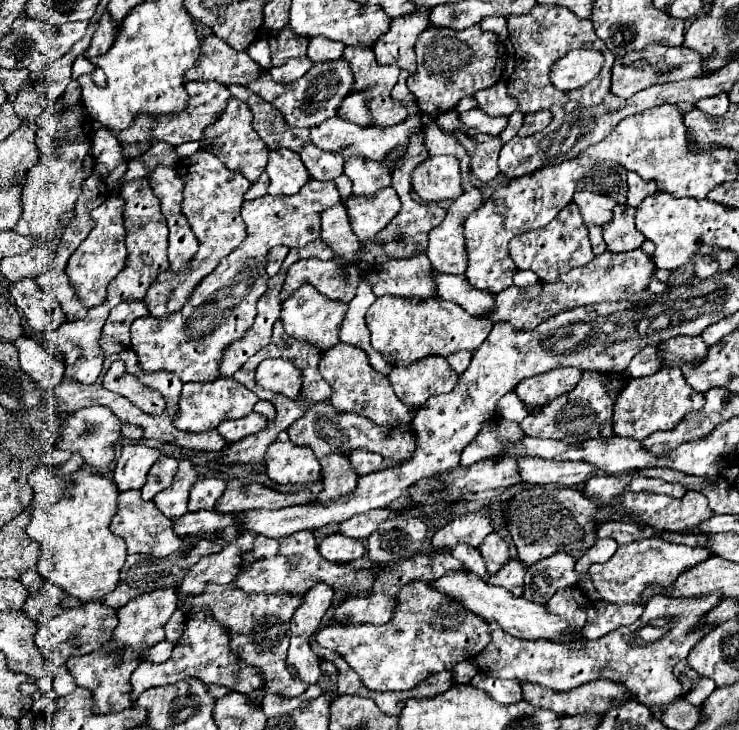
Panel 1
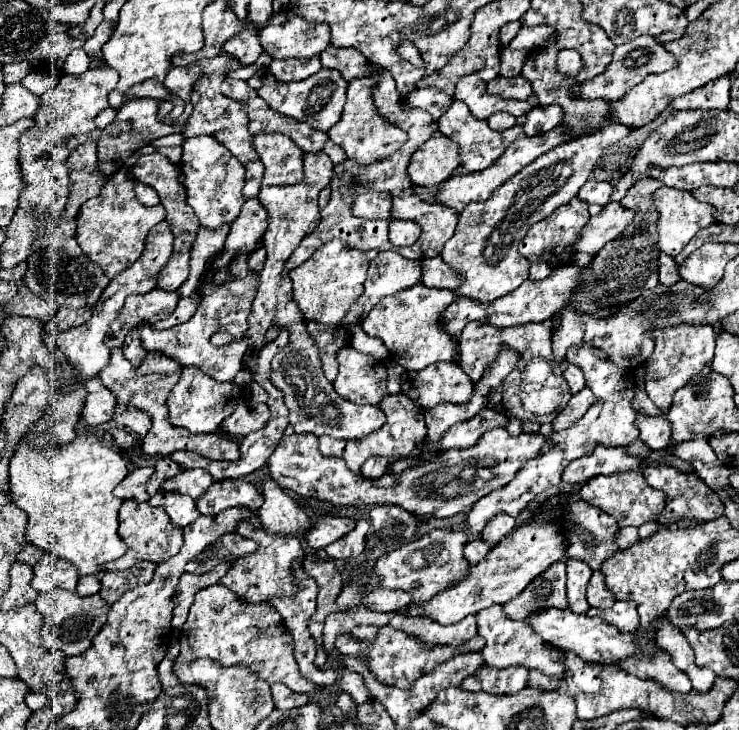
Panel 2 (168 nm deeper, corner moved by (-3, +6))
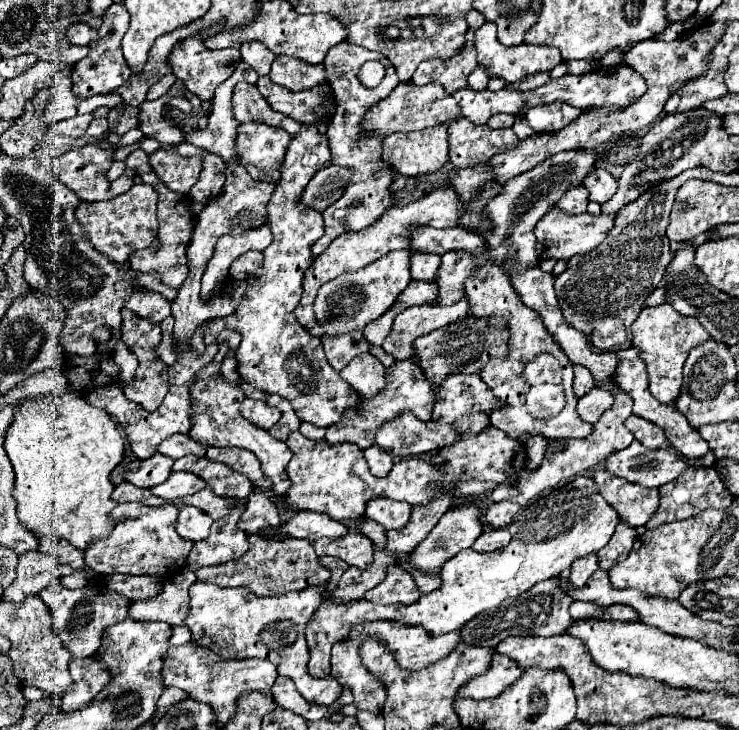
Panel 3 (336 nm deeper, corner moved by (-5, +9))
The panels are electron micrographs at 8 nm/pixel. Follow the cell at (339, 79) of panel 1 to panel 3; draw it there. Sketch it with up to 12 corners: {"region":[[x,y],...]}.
{"region":[[260,77],[256,87],[274,111],[314,125],[328,87],[292,91]]}

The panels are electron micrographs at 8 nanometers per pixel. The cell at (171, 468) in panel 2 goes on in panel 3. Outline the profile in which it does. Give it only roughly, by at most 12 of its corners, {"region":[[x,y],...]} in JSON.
{"region":[[152,455],[134,459],[122,473],[124,481],[136,487],[164,483],[172,459]]}

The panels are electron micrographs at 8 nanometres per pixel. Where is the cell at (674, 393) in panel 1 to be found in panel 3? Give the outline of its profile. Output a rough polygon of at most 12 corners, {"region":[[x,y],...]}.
{"region":[[628,417],[628,431],[648,449],[666,441],[664,431],[642,417]]}

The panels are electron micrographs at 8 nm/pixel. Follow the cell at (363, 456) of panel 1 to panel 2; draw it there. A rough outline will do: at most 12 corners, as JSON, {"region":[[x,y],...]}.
{"region":[[368,458],[362,464],[366,478],[378,478],[388,470],[388,458]]}

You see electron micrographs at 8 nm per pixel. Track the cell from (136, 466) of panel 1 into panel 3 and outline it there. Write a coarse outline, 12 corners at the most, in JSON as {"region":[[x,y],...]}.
{"region":[[120,483],[112,491],[116,503],[142,503],[160,507],[166,501],[150,489]]}

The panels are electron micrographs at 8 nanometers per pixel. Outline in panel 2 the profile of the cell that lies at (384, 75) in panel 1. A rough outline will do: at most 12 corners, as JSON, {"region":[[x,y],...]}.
{"region":[[374,78],[348,82],[342,118],[328,130],[350,160],[368,166],[408,134],[374,106]]}

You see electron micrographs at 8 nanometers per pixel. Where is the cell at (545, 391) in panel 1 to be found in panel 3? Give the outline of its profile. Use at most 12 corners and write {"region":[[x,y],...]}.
{"region":[[574,367],[574,395],[582,397],[594,387],[586,367]]}

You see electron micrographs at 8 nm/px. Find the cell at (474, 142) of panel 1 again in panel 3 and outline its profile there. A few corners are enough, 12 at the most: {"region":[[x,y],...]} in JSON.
{"region":[[450,123],[448,161],[472,167],[516,147],[512,129]]}

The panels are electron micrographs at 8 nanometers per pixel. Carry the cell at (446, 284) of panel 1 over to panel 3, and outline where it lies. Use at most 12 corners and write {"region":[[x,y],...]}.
{"region":[[410,251],[410,275],[434,281],[440,255]]}

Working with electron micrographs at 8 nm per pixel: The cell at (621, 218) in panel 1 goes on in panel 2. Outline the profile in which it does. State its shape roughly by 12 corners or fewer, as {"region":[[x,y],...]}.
{"region":[[610,202],[588,220],[576,252],[598,252],[634,220],[634,210]]}

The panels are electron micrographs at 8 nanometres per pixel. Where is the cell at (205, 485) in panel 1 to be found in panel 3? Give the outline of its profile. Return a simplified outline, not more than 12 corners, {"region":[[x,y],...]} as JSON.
{"region":[[186,471],[170,473],[152,493],[166,501],[192,495],[206,483]]}

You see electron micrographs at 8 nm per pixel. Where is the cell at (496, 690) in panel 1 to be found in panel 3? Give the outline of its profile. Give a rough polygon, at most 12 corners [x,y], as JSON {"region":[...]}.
{"region":[[494,651],[488,671],[468,679],[460,697],[496,697],[522,669]]}

